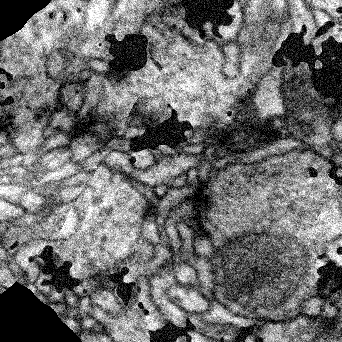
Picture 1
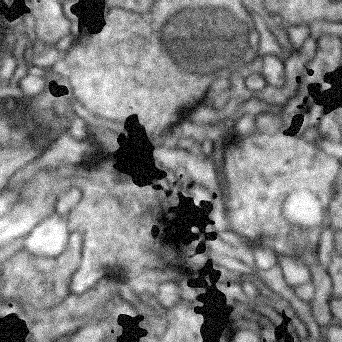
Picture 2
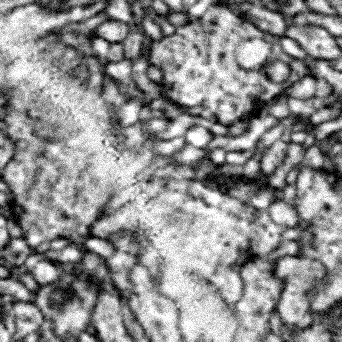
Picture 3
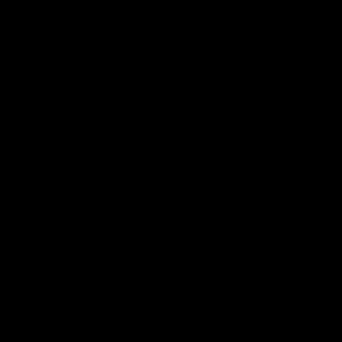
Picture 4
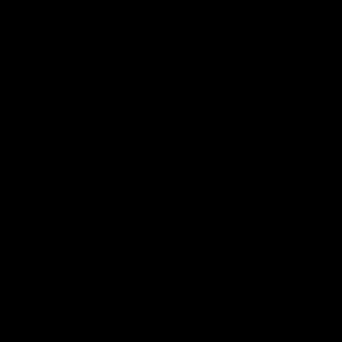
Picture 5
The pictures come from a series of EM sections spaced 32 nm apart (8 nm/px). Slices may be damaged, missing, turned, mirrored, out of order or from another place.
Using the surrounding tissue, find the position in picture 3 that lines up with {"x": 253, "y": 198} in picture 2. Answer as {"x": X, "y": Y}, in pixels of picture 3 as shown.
{"x": 217, "y": 90}

